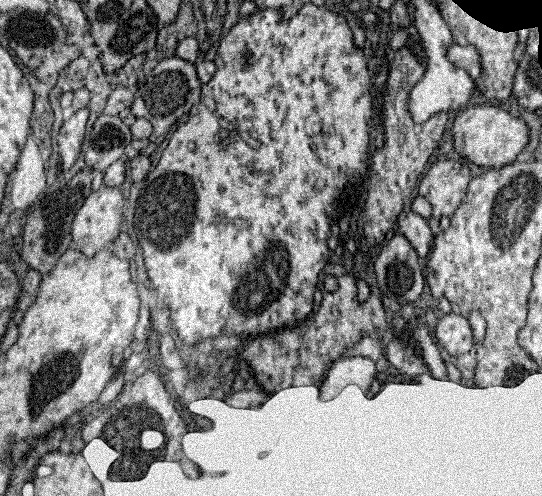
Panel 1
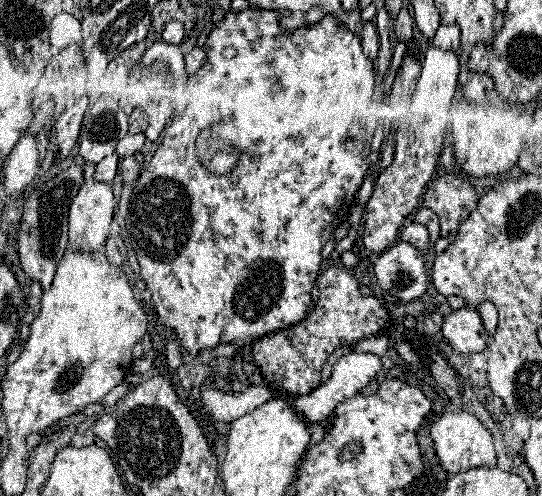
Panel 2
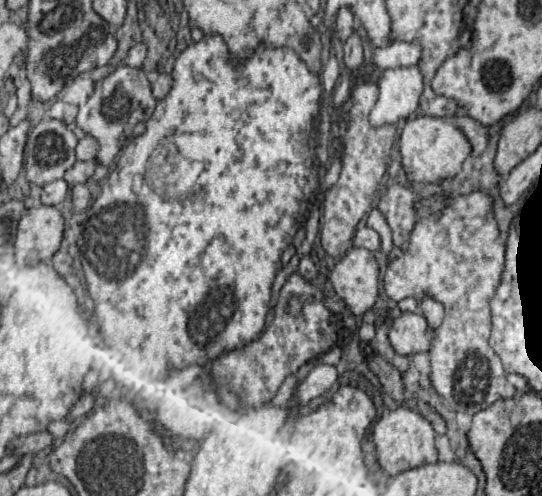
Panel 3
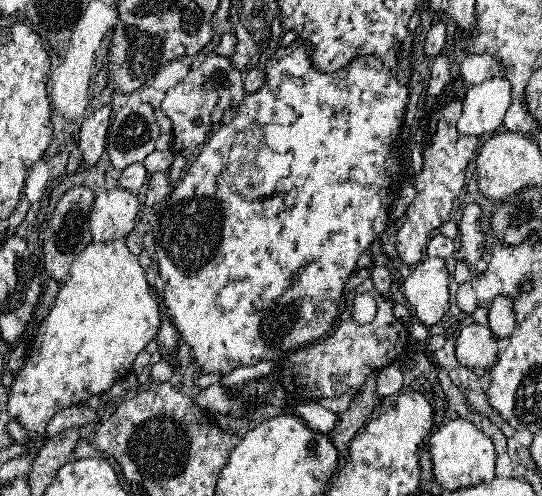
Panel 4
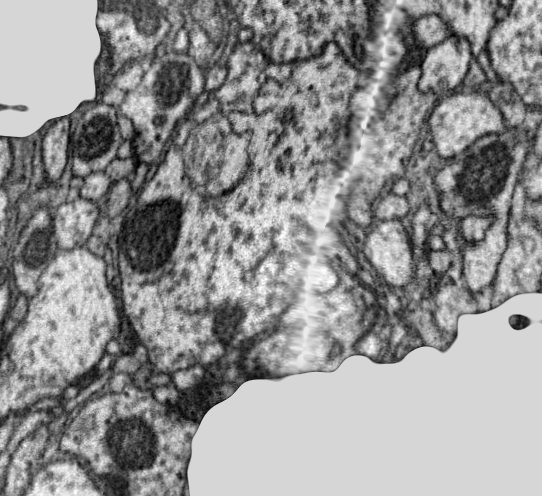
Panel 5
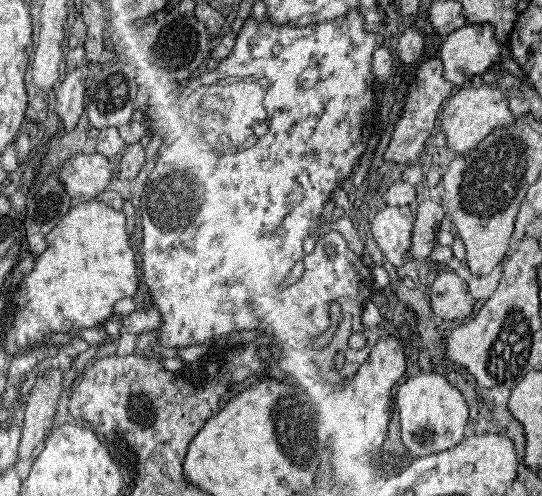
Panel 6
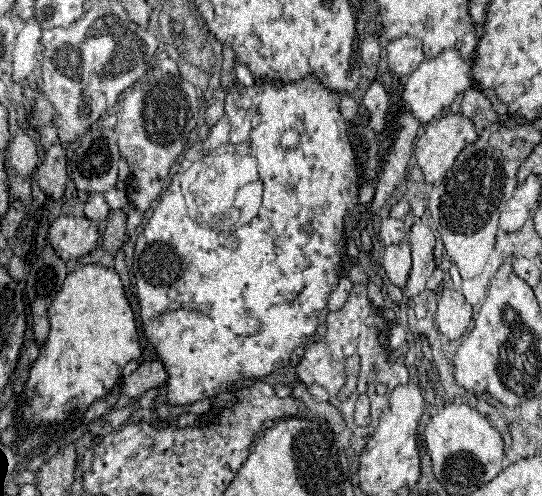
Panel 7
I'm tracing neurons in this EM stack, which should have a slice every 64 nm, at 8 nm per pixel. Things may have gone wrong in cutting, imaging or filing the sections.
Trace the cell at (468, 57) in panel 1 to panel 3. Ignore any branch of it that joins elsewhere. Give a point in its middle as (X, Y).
(398, 55)

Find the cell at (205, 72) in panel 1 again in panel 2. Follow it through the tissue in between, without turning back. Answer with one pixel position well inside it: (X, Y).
(194, 61)

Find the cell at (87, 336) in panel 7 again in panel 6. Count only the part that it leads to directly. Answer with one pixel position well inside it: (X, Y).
(87, 267)

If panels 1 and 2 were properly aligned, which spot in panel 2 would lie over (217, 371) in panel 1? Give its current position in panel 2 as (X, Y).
(225, 370)

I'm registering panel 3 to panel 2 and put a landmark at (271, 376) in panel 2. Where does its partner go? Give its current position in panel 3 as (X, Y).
(226, 395)

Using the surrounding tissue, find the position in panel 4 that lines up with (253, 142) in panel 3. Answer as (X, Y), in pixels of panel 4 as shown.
(338, 143)

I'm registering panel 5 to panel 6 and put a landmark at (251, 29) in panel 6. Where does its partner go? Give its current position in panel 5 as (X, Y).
(240, 62)

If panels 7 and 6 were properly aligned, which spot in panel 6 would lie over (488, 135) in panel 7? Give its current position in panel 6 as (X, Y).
(517, 116)

